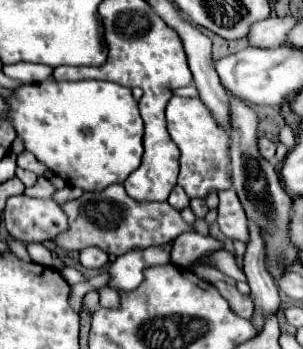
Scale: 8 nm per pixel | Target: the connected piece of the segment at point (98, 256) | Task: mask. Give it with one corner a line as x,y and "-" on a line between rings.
86,247
80,251
80,263
86,269
100,269
108,263
108,255
104,255
104,251
96,251
96,247

